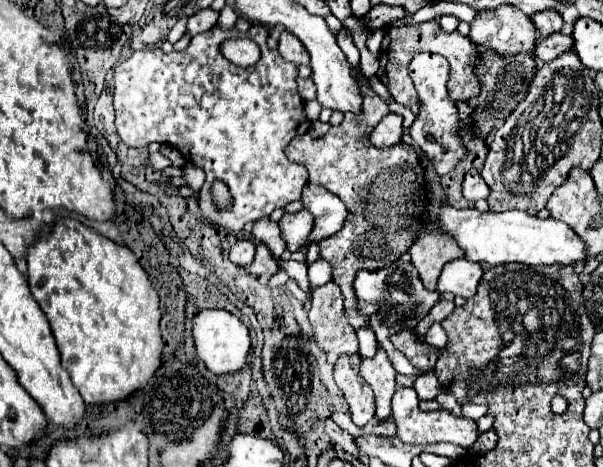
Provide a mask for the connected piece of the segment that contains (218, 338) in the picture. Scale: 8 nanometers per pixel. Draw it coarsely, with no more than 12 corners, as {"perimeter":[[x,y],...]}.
{"perimeter":[[228,311],[192,319],[196,355],[212,373],[246,365],[248,327]]}

